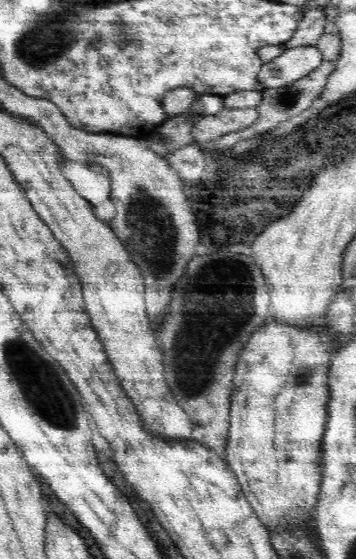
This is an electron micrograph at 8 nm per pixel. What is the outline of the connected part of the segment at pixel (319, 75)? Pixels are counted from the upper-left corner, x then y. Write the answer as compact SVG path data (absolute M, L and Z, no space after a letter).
M324 61L314 71L308 73L308 75L305 75L300 79L297 79L292 84L288 84L280 88L265 88L264 91L262 91L262 99L256 107L259 115L258 119L252 125L249 125L244 129L225 133L225 135L213 139L213 141L218 145L224 145L224 147L231 148L234 143L238 143L243 139L251 139L253 136L262 134L262 131L268 131L268 129L276 127L278 123L282 123L282 121L286 121L287 119L290 119L290 117L300 115L302 111L310 109L310 105L319 98L327 77L334 67L335 62Z

